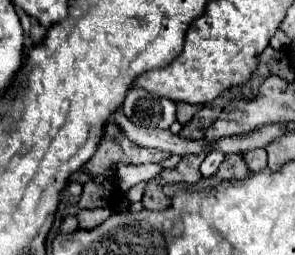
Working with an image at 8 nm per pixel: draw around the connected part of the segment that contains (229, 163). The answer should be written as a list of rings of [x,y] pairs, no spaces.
[[[229,154],[223,164],[219,166],[217,170],[217,182],[221,180],[233,180],[233,178],[245,178],[249,174],[245,162],[243,162],[243,156],[241,154]]]

